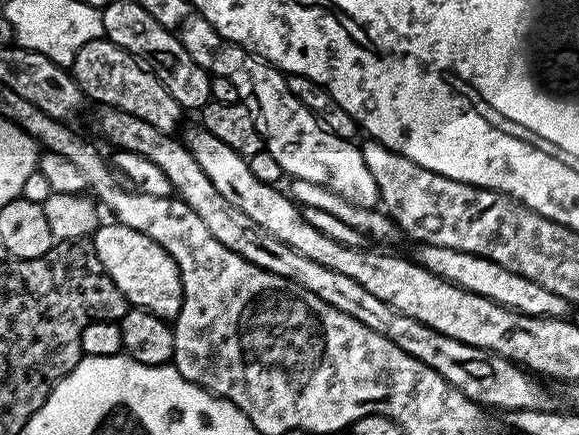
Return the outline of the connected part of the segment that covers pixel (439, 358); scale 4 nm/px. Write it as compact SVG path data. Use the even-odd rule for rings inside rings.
M110 105L96 111L97 129L113 147L135 151L135 155L151 159L151 163L155 163L155 167L159 167L159 171L163 171L163 175L171 179L174 194L183 203L187 203L187 207L191 207L191 211L195 211L199 219L203 219L207 231L211 231L211 235L215 235L215 239L219 239L223 247L247 259L247 263L255 263L255 267L263 267L283 279L299 283L299 287L331 303L335 311L343 311L343 315L351 315L351 319L359 319L363 327L371 327L371 331L383 335L383 339L391 339L391 343L395 343L399 351L407 351L407 355L419 359L419 363L427 363L431 371L439 371L439 375L443 375L443 379L447 379L451 387L463 391L467 399L486 410L554 408L553 397L540 385L542 382L514 361L508 361L506 357L486 349L459 343L459 339L439 335L439 331L431 331L431 327L419 323L419 319L411 319L411 315L403 315L403 311L395 311L391 303L383 303L383 299L371 295L371 291L367 291L360 283L355 283L355 279L350 279L339 271L331 271L331 267L323 267L320 263L307 259L307 255L299 255L299 251L287 247L287 243L279 243L279 239L275 239L271 231L263 231L259 223L252 221L248 215L243 215L239 207L227 203L227 199L223 199L223 195L215 191L215 183L211 183L211 179L203 175L203 167L195 163L195 155L191 155L184 140L177 138L176 141L173 133L159 131L159 127L151 127L151 123L143 123L143 119L127 115L127 111Z

